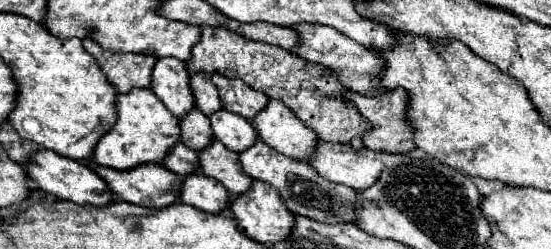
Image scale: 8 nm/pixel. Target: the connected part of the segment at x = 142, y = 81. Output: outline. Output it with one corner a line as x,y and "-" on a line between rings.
91,37
83,39
83,47
97,59
99,69
119,93
127,93
133,87
149,87
151,69
157,61
153,55
107,53
97,41
91,41

